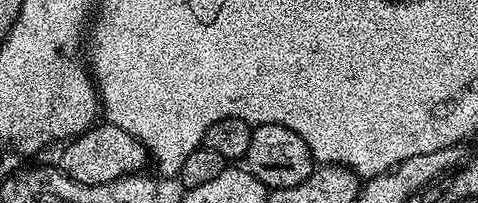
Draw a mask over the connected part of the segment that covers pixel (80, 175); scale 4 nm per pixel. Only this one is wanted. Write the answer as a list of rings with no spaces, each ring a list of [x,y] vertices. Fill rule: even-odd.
[[[108,123],[94,124],[86,133],[80,133],[64,146],[59,168],[75,183],[84,185],[102,185],[111,183],[111,179],[126,177],[128,173],[139,173],[146,168],[145,161],[150,160],[149,150],[130,130],[115,127]]]

